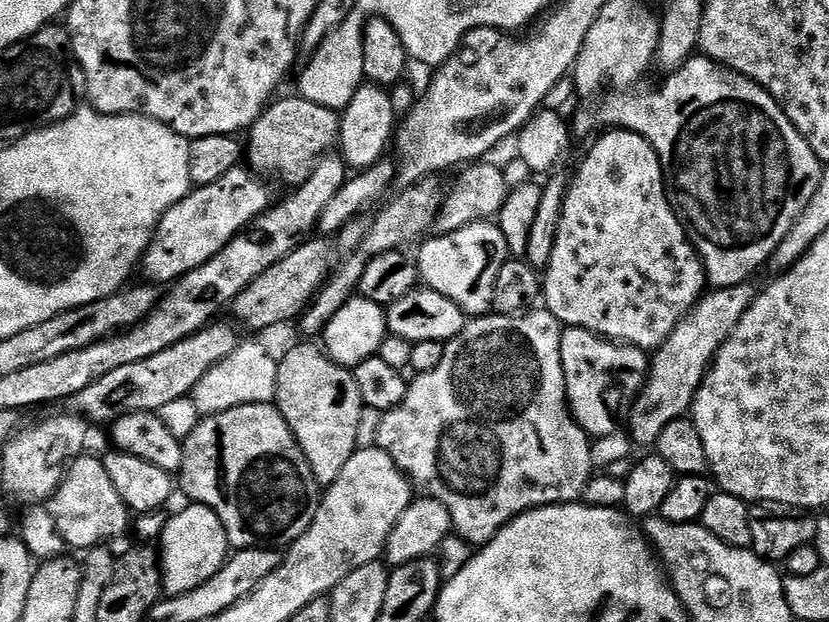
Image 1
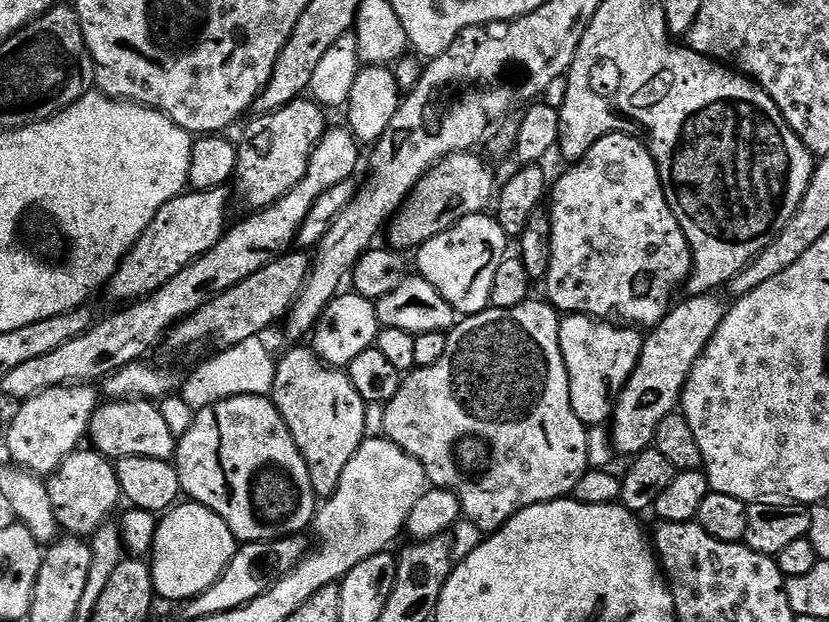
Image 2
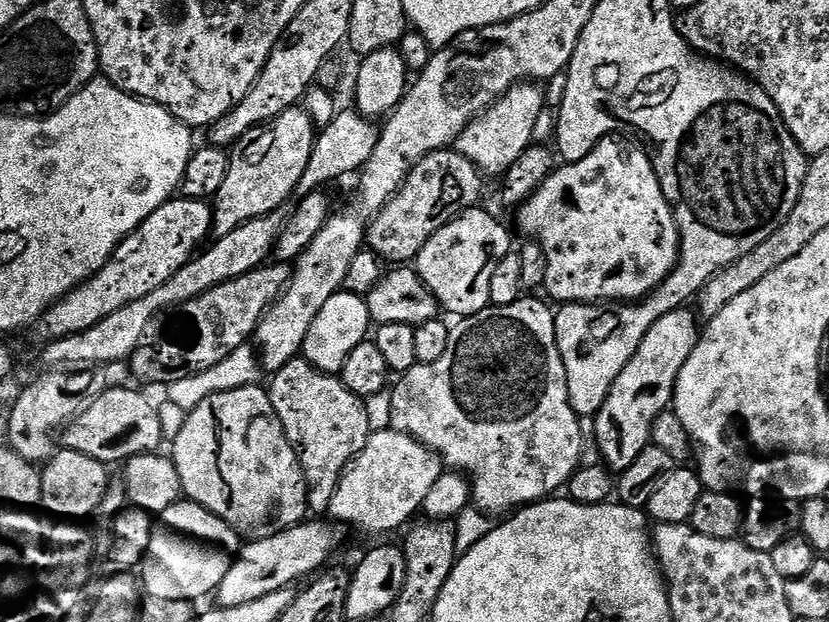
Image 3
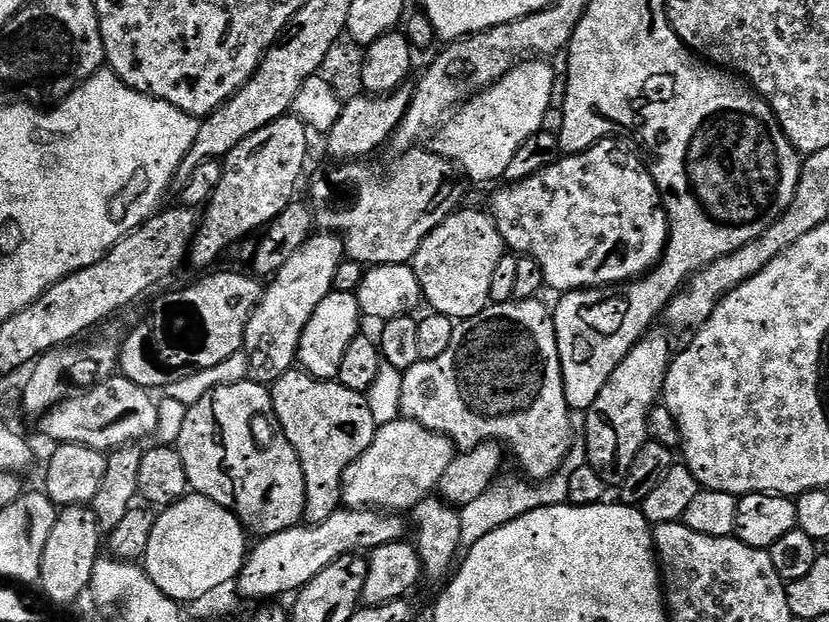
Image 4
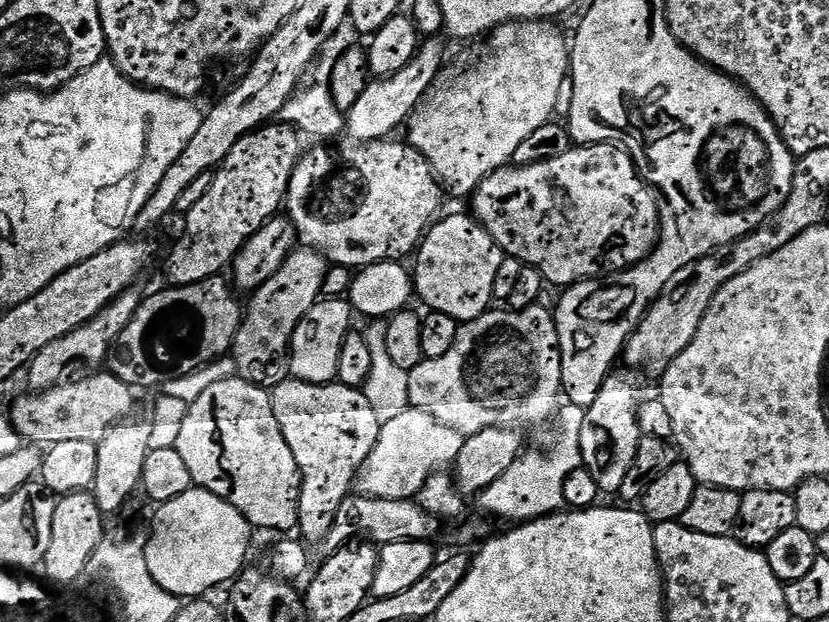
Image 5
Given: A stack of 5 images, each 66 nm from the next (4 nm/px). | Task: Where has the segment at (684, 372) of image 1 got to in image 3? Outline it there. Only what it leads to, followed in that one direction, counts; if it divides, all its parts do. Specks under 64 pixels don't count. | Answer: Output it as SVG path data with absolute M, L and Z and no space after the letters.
M687 307L679 308L650 326L646 338L642 338L642 346L638 346L634 358L626 362L626 370L618 374L606 402L596 411L594 423L599 459L613 473L625 472L634 458L648 448L656 416L669 411L678 374L682 374L682 366L686 366L686 358L690 358L690 350L700 341L702 331L701 325L696 325L697 313L688 311Z

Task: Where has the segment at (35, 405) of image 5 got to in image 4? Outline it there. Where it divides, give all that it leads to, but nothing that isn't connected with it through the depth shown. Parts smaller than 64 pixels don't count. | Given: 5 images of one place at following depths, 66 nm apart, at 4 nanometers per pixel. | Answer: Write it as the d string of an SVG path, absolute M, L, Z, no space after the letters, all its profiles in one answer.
M119 374L89 392L71 396L39 417L40 432L53 445L77 444L111 454L117 448L135 445L136 440L155 437L158 426L158 400L149 389L130 382Z

